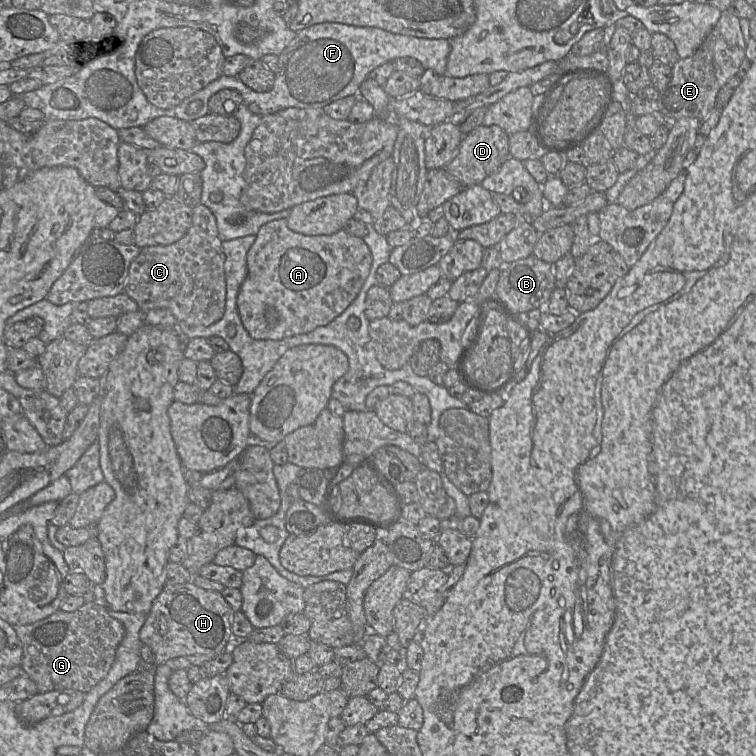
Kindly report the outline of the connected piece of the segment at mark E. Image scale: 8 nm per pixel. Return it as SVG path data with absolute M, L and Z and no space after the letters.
M722 11L717 23L693 55L678 59L672 66L672 76L667 86L659 92L659 113L675 120L696 118L703 121L715 109L716 97L723 85L737 74L745 55L746 43L739 18Z

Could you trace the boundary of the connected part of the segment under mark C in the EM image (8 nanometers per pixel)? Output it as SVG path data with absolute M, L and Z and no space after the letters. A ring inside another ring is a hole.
M199 203L193 207L191 225L182 238L169 245L153 245L140 249L138 256L129 266L124 293L132 298L143 311L169 309L178 323L209 326L217 322L224 315L226 302L225 254L221 243L214 214Z

